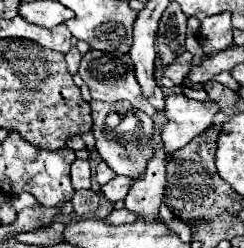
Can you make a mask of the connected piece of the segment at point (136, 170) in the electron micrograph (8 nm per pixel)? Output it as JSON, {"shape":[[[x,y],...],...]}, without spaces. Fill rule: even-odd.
{"shape":[[[91,101],[91,115],[93,115],[93,133],[97,139],[97,153],[99,157],[117,173],[125,175],[129,179],[143,177],[147,161],[151,159],[151,145],[133,145],[133,143],[123,143],[121,139],[107,139],[105,135],[105,117],[111,111],[121,111],[121,103],[101,103],[101,101]]]}

